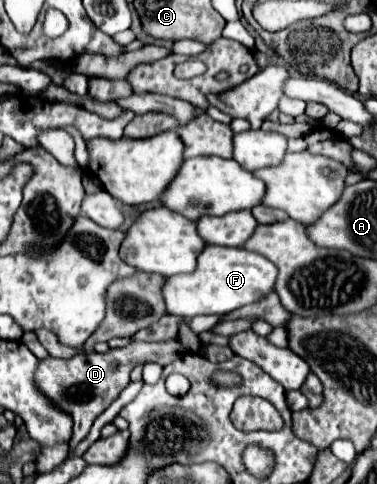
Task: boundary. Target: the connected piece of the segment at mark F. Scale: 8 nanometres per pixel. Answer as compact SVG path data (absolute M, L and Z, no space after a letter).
M206 246L198 256L198 268L192 274L170 276L164 286L168 314L194 318L202 314L228 314L246 304L254 304L274 292L278 268L260 254L246 248Z

